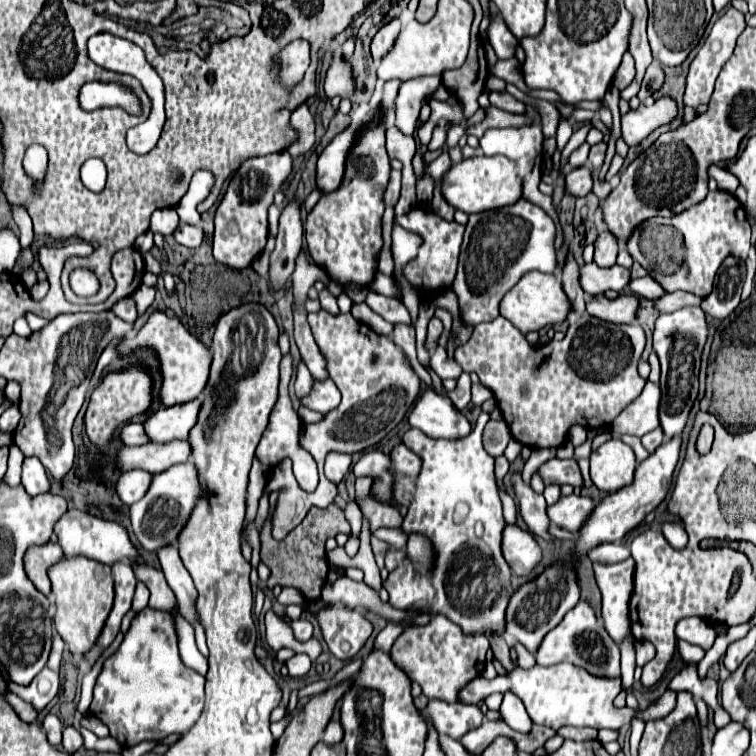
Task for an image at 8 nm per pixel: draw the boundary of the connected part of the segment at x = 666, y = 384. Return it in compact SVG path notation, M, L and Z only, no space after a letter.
M685 306L671 314L661 314L653 330L653 350L661 362L661 406L659 406L659 426L665 440L679 436L687 424L689 410L697 398L697 374L703 344L707 340L705 312L699 306Z

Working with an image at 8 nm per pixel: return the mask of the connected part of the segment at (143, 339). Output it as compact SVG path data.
M163 312L151 314L147 324L135 336L125 336L117 344L117 354L119 354L119 358L125 358L125 356L129 356L129 352L135 352L137 348L139 350L149 348L159 358L159 368L161 368L161 376L163 376L159 400L163 406L175 406L175 404L189 402L203 392L207 378L209 378L209 350L177 318L167 318L167 314L163 314Z

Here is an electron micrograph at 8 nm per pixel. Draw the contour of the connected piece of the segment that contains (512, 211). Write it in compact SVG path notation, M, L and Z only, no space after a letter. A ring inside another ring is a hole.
M519 198L501 210L471 214L461 244L459 270L453 280L461 320L469 326L477 326L497 318L501 296L505 296L523 274L531 270L551 274L555 266L555 224L539 206Z

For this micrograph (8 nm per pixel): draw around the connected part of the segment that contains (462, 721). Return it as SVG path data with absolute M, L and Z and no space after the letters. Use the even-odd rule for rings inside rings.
M429 700L429 704L423 710L419 710L419 714L427 724L431 722L439 734L447 734L457 740L465 732L481 726L485 718L483 712L473 704L465 704L465 702L449 704L443 700Z

